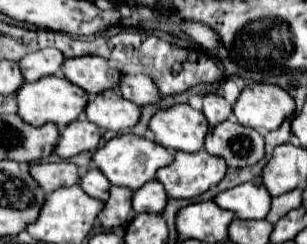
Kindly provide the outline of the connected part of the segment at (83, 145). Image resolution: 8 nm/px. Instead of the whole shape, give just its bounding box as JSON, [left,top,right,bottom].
[55,117,103,159]

